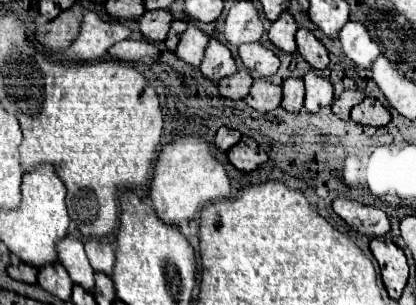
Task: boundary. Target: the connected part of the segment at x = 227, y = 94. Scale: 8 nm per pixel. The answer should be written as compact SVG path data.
M240 70L240 72L234 72L232 76L226 76L218 82L218 90L224 98L230 98L230 100L242 100L248 96L248 90L252 86L252 76L246 72L246 70Z

